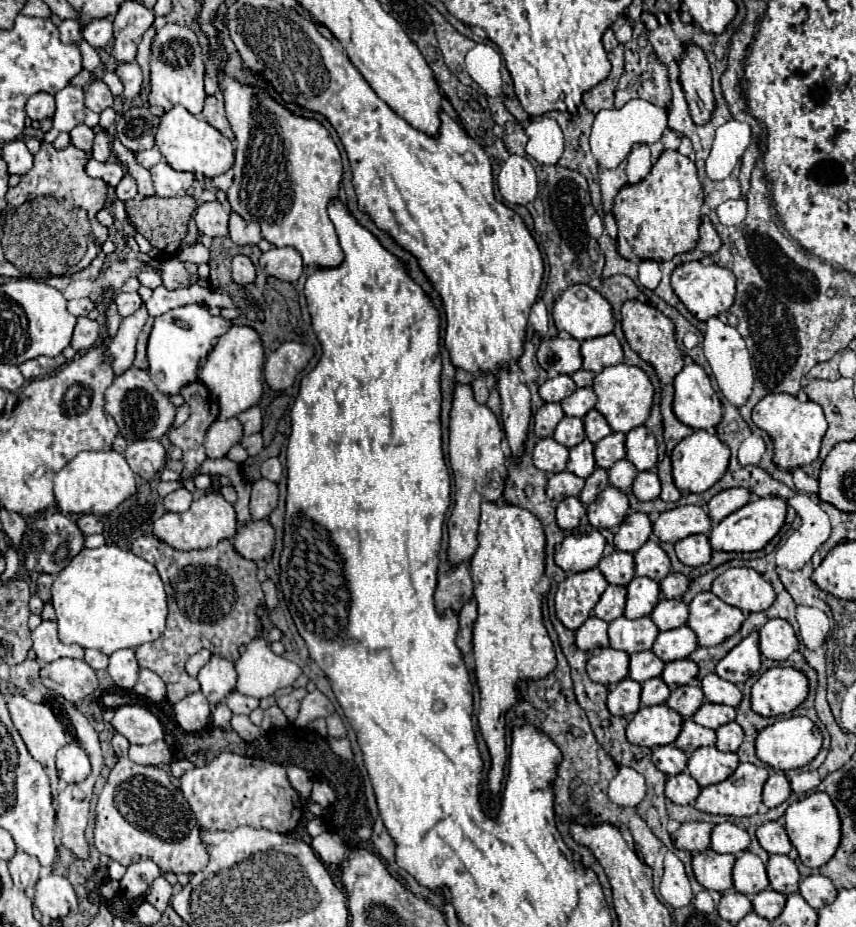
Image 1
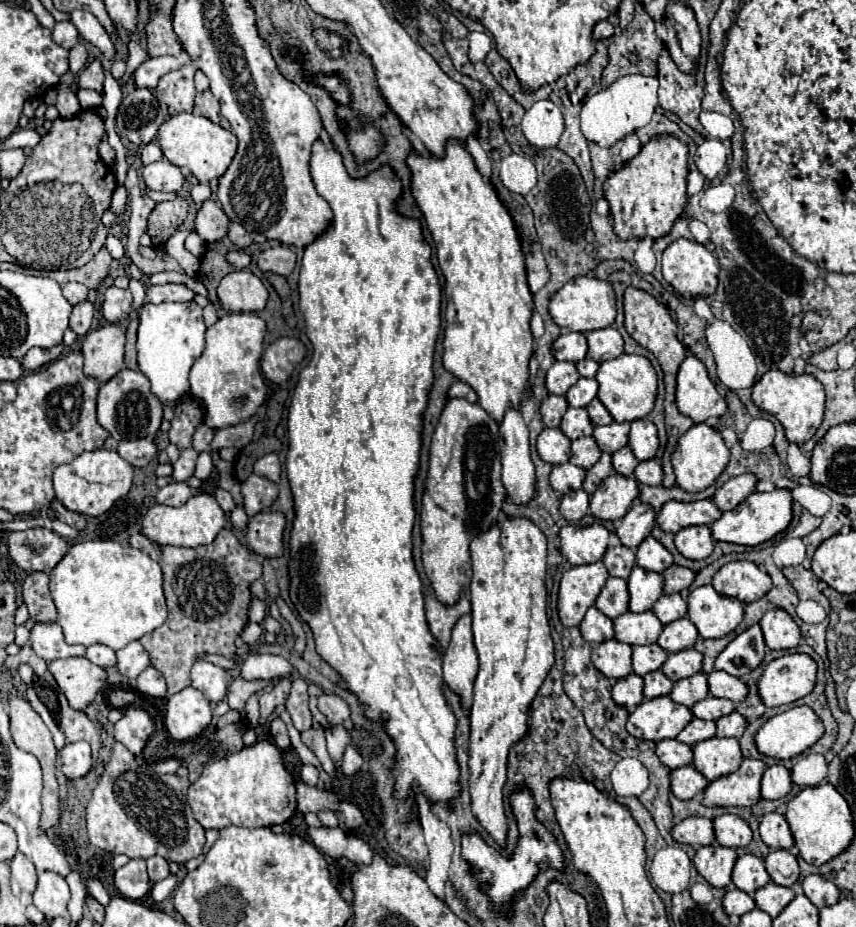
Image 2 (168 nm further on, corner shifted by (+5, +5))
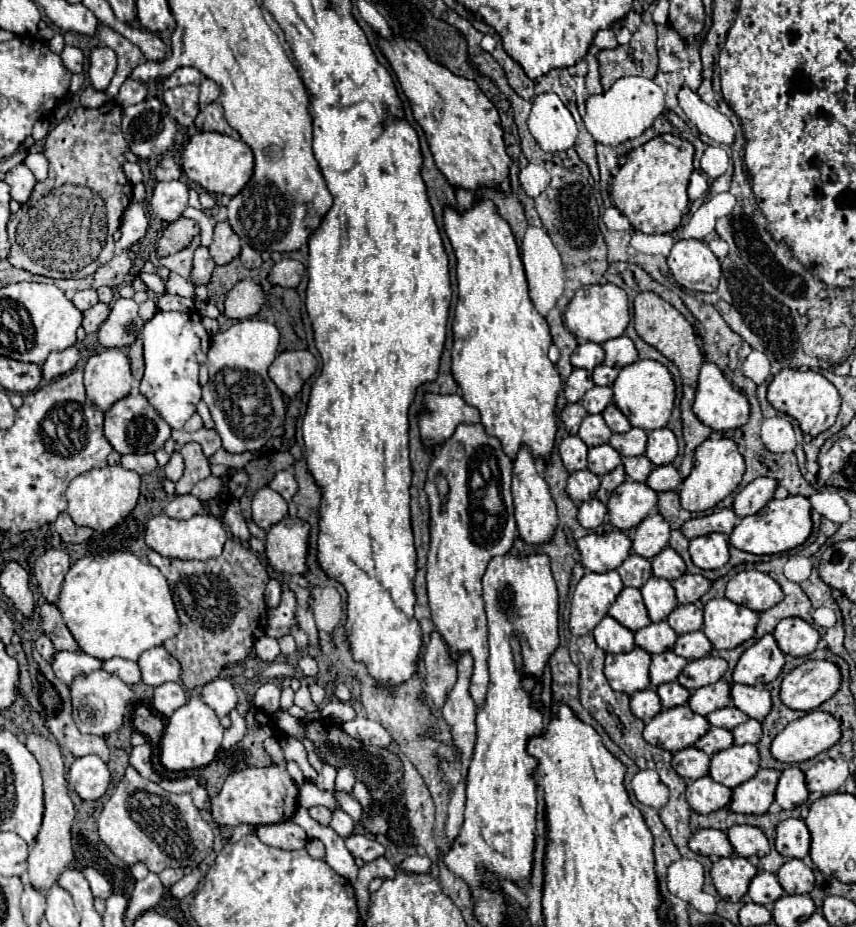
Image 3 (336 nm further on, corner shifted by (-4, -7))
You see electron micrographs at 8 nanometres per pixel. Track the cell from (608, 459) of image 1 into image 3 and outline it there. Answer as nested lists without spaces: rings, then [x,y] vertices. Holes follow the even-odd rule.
[[[632,428],[610,438],[610,446],[620,456],[642,456],[646,450],[646,432],[642,428]]]

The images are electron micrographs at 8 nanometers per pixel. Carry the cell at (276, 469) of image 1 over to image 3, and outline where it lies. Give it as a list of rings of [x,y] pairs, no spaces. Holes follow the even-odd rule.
[[[282,470],[282,472],[278,472],[278,474],[270,480],[268,486],[274,488],[274,490],[276,490],[284,500],[288,500],[288,502],[290,502],[290,498],[294,496],[294,492],[298,490],[296,480],[294,480],[294,476],[292,476],[290,470]]]

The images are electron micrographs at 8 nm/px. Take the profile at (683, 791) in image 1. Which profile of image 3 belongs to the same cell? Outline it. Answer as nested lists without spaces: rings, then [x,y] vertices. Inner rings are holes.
[[[710,776],[692,780],[686,786],[686,800],[698,814],[710,814],[714,810],[724,808],[730,802],[730,796],[732,790],[714,782]]]

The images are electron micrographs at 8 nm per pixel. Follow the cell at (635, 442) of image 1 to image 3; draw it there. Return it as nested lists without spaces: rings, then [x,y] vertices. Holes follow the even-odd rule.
[[[658,428],[648,432],[648,444],[646,444],[646,458],[654,466],[666,466],[672,464],[672,460],[678,454],[678,442],[672,430]]]

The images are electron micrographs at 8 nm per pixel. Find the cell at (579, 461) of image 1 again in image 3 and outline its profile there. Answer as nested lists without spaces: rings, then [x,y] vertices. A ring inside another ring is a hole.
[[[610,444],[594,446],[588,450],[588,470],[594,472],[596,476],[604,476],[612,472],[620,462],[622,462],[620,454]]]

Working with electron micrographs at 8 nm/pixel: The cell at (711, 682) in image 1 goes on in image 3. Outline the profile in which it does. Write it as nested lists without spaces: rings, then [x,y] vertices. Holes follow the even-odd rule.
[[[732,684],[730,692],[732,704],[742,710],[746,716],[762,722],[766,714],[772,708],[770,692],[766,688],[756,688],[756,686],[744,686],[744,684]]]

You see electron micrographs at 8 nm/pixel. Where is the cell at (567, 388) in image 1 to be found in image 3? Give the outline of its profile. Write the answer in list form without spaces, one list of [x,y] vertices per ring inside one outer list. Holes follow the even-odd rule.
[[[574,368],[572,374],[568,376],[566,384],[564,384],[564,396],[568,402],[580,402],[582,396],[594,388],[594,382],[592,382],[592,376],[588,370],[578,370]]]

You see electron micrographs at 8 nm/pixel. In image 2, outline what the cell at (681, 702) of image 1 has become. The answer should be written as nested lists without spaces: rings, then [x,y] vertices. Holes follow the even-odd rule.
[[[703,672],[693,674],[689,678],[683,678],[679,682],[675,682],[673,690],[671,690],[671,700],[683,706],[693,706],[695,702],[703,700],[709,696],[709,684],[707,684],[707,676]]]

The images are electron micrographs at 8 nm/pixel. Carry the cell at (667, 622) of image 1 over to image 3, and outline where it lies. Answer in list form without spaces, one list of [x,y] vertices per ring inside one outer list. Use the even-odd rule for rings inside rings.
[[[682,604],[676,606],[674,612],[666,620],[670,628],[674,628],[676,634],[686,634],[702,628],[704,616],[702,616],[702,604]]]

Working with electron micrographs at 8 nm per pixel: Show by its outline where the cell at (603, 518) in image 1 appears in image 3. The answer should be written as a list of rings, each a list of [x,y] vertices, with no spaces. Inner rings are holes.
[[[626,480],[612,492],[606,506],[610,524],[618,530],[630,530],[656,508],[656,492],[642,482]]]

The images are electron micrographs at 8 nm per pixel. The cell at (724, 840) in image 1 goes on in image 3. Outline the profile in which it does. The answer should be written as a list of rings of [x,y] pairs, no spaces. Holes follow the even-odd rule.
[[[732,826],[728,832],[728,840],[734,848],[734,854],[750,858],[750,856],[766,856],[770,852],[770,844],[760,828],[754,826]]]

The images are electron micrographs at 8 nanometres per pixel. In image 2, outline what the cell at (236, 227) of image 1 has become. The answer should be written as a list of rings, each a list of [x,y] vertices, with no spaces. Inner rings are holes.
[[[233,222],[231,226],[229,226],[229,240],[237,246],[237,248],[247,248],[253,240],[251,240],[251,236],[249,236],[249,232],[245,230],[245,228],[241,228],[241,224],[237,224],[237,222]]]

